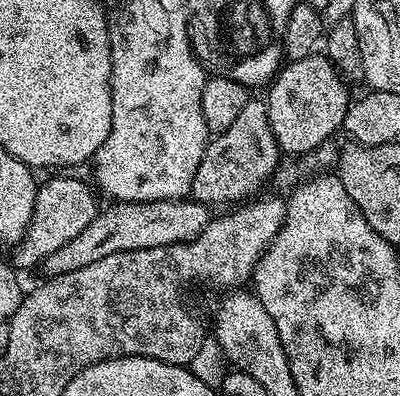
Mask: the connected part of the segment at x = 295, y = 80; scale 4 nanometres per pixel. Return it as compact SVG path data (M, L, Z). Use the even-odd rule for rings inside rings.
M317 51L298 61L289 61L274 76L268 86L267 115L282 154L309 153L344 126L345 112L351 104L344 83L342 74L338 73L332 61Z

